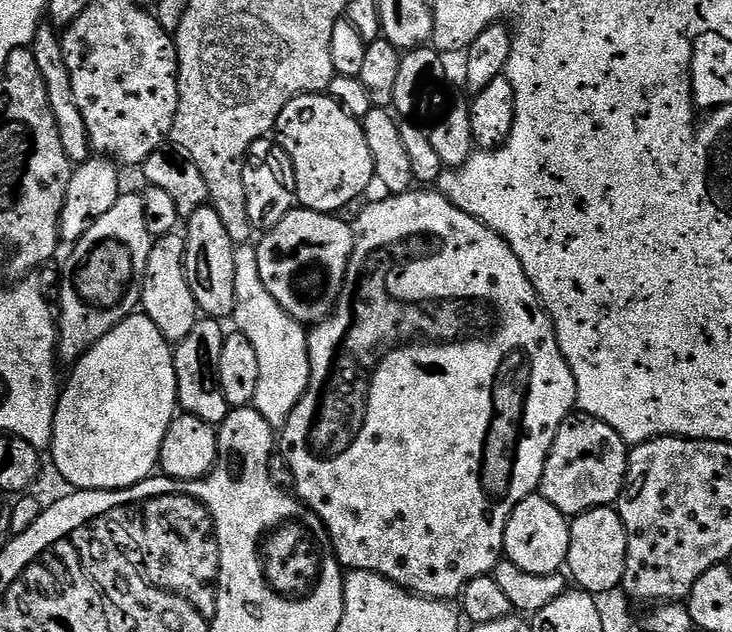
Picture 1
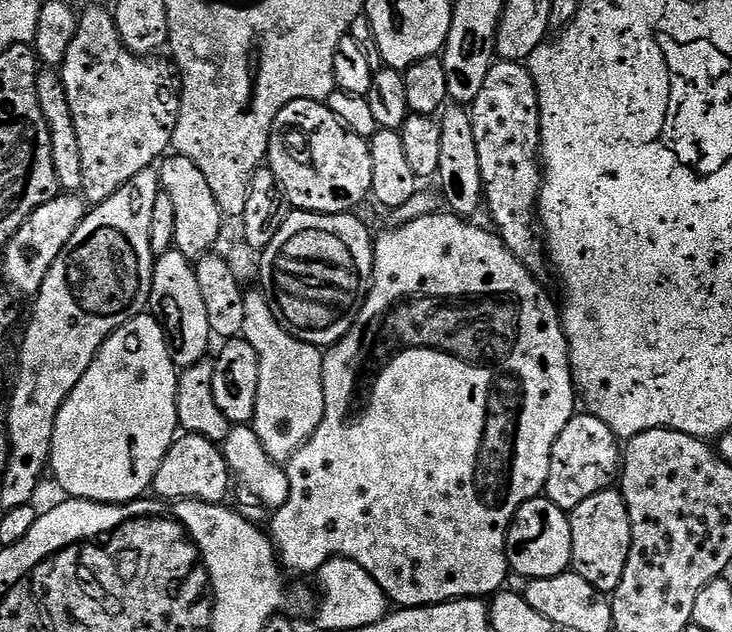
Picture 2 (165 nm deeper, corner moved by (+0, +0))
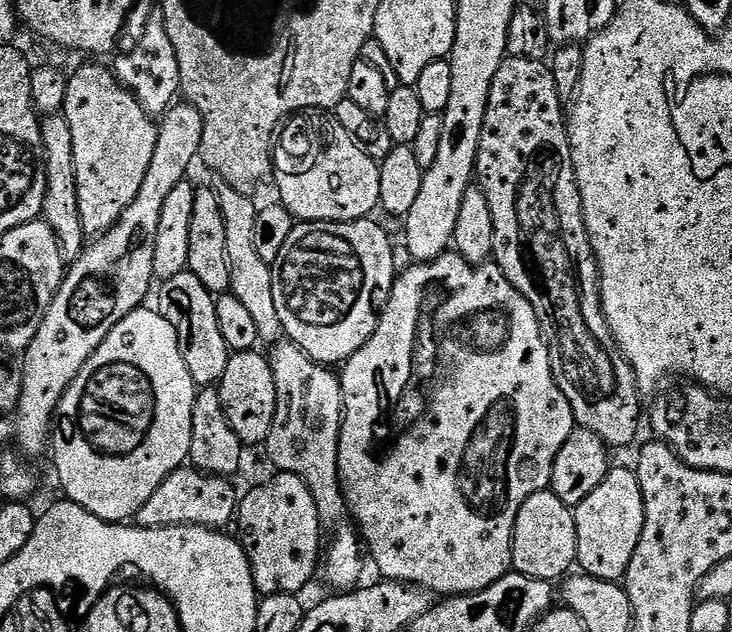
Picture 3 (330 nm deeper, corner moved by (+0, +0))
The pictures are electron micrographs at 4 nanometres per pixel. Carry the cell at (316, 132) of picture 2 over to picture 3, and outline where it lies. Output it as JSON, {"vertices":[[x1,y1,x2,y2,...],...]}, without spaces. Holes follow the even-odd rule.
{"vertices":[[304,110,279,129,274,144,274,188,280,191,279,203,297,221,324,220,327,224,342,224,346,220,362,220,371,217,380,202,380,165,354,146,346,130,338,126,335,115,324,110]]}

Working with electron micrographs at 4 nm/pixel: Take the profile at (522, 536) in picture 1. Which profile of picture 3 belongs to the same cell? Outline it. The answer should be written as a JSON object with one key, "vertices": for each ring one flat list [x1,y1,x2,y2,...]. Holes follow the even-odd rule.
{"vertices":[[550,490,530,494,530,498,522,502,514,522,512,568,535,580,556,582,556,579,567,577,575,564,576,517,573,509]]}

